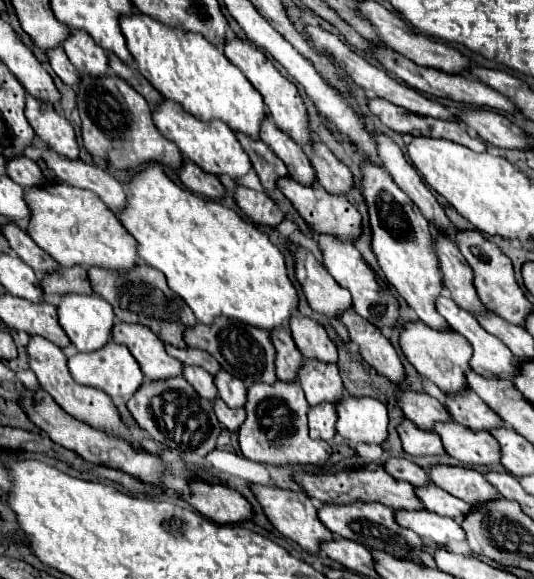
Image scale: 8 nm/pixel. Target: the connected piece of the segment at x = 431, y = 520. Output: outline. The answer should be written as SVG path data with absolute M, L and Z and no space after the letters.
M396 509L394 519L398 525L412 529L424 541L430 541L430 543L434 541L438 545L446 545L448 541L464 541L466 537L462 535L462 527L458 521L426 509L414 509L414 511Z

